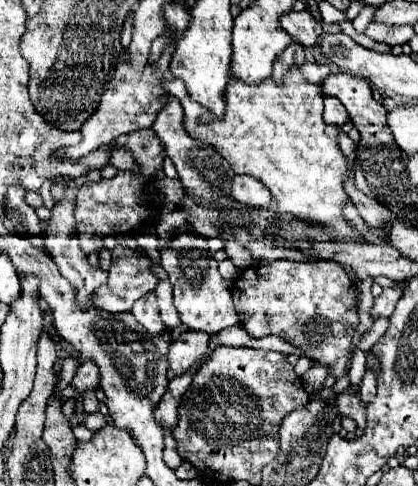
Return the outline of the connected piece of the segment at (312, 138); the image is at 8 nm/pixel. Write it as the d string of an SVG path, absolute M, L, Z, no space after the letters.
M290 68L280 84L276 84L272 78L266 78L262 84L250 86L230 76L230 84L226 86L226 116L222 116L222 120L214 120L206 108L194 104L182 80L168 80L164 82L164 88L180 100L184 108L186 132L194 138L204 140L206 144L212 144L228 160L236 174L250 174L264 182L270 188L272 206L276 212L290 212L304 220L320 224L320 228L334 234L336 238L352 238L354 228L342 216L342 206L348 200L344 192L344 180L348 178L350 170L346 166L344 154L338 148L340 130L322 120L322 96L318 92L318 86L310 84L298 68Z

